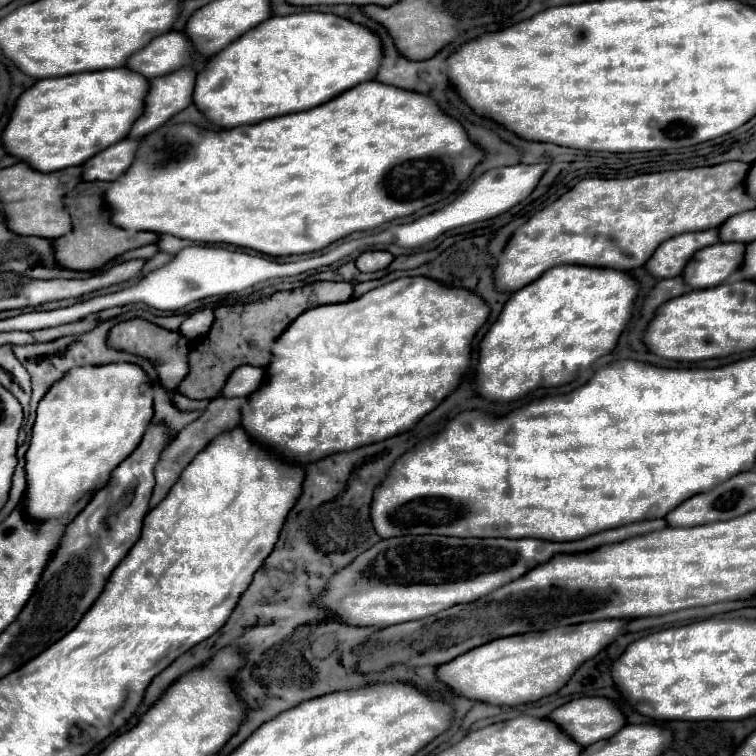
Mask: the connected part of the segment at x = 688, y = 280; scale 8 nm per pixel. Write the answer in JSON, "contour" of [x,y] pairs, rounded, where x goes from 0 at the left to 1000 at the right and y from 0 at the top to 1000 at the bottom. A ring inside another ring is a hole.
{"contour":[[[948,320],[914,339],[901,360],[901,368],[917,384],[943,381],[970,362],[983,344],[985,323],[975,320]]]}

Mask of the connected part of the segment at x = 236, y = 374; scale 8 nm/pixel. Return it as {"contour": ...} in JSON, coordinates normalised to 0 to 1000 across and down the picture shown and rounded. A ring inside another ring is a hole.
{"contour":[[[316,484],[313,489],[308,489],[308,495],[303,497],[303,503],[298,505],[298,513],[292,516],[292,524],[295,526],[329,524],[332,519],[337,519],[343,513],[343,508],[348,505],[348,497],[351,497],[348,487]]]}

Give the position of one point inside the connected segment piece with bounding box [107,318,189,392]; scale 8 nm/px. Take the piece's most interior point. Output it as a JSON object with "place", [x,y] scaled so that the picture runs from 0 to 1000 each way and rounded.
{"place":[221,464]}

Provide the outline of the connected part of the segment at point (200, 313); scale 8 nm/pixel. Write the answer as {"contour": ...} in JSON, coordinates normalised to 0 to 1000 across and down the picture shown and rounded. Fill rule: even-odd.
{"contour":[[[271,407],[271,410],[261,410],[253,418],[247,418],[247,423],[239,429],[237,439],[247,450],[258,450],[258,447],[266,447],[269,442],[274,442],[279,429],[282,429],[282,413],[276,407]]]}

